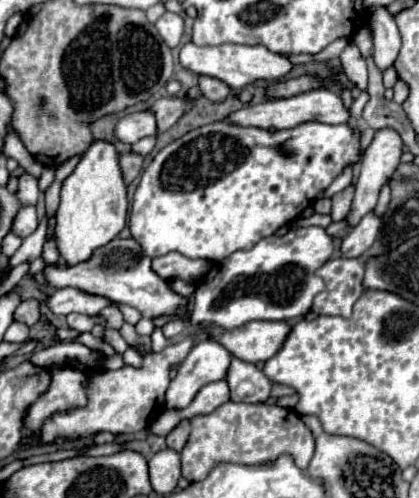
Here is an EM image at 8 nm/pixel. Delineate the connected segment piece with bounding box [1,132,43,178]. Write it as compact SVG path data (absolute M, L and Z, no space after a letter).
M7 132L7 134L5 134L1 152L3 152L5 158L15 158L15 160L19 162L19 166L23 166L23 168L25 168L29 174L33 174L35 178L39 178L43 166L41 166L37 160L33 160L33 156L25 150L21 138L19 138L15 132Z

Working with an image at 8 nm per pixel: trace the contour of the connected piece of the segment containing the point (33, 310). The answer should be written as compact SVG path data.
M35 299L21 302L14 313L15 321L23 322L28 326L37 323L40 317L40 302Z

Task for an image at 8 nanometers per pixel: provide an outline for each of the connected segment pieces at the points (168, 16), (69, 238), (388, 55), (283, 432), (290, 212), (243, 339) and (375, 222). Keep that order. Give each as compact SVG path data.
M165 12L157 22L155 22L161 38L167 42L167 46L175 48L183 36L183 18L173 12Z
M95 140L83 152L75 170L63 180L61 202L57 210L57 242L67 264L79 264L91 252L111 242L125 226L127 216L127 186L119 166L119 154L111 142Z
M385 6L375 8L371 14L371 32L373 32L373 60L379 70L387 70L397 60L401 48L401 36L397 24Z
M225 402L215 412L191 420L191 436L181 452L183 478L189 482L199 482L201 478L207 478L209 470L221 462L261 466L275 462L281 454L289 454L297 466L301 466L301 470L307 470L313 456L311 430L301 422L295 410L279 408L275 404Z
M213 122L201 128L195 128L191 132L187 132L185 136L173 140L171 144L167 144L163 150L159 150L159 154L151 160L151 164L145 168L141 182L135 190L133 196L133 206L131 206L131 216L129 216L129 230L131 236L139 242L139 246L143 248L143 254L149 258L157 258L169 252L179 252L187 258L193 260L211 260L211 262L221 262L223 258L227 258L229 254L237 252L237 250L249 250L249 246L255 246L261 238L275 234L281 226L287 226L289 222L293 222L305 208L309 208L313 204L313 200L319 198L319 194L337 178L337 174L347 166L347 164L355 164L359 160L359 130L351 130L347 124L339 124L339 126L329 126L329 124L321 124L321 122L305 122L297 128L289 128L289 130L261 130L261 128L241 128L241 126L233 126L229 122Z
M249 322L229 332L211 326L207 334L213 334L213 338L235 358L257 364L267 362L277 350L281 350L281 342L285 342L289 330L291 326L287 322Z
M375 212L365 214L365 218L361 218L361 222L353 226L343 238L343 246L341 246L343 256L345 258L363 256L373 246L379 230L381 230L381 218Z

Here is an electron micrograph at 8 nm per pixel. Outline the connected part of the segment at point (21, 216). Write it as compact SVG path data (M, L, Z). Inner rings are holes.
M19 210L17 218L15 218L15 224L13 224L13 232L21 238L33 234L37 228L37 214L35 210Z

